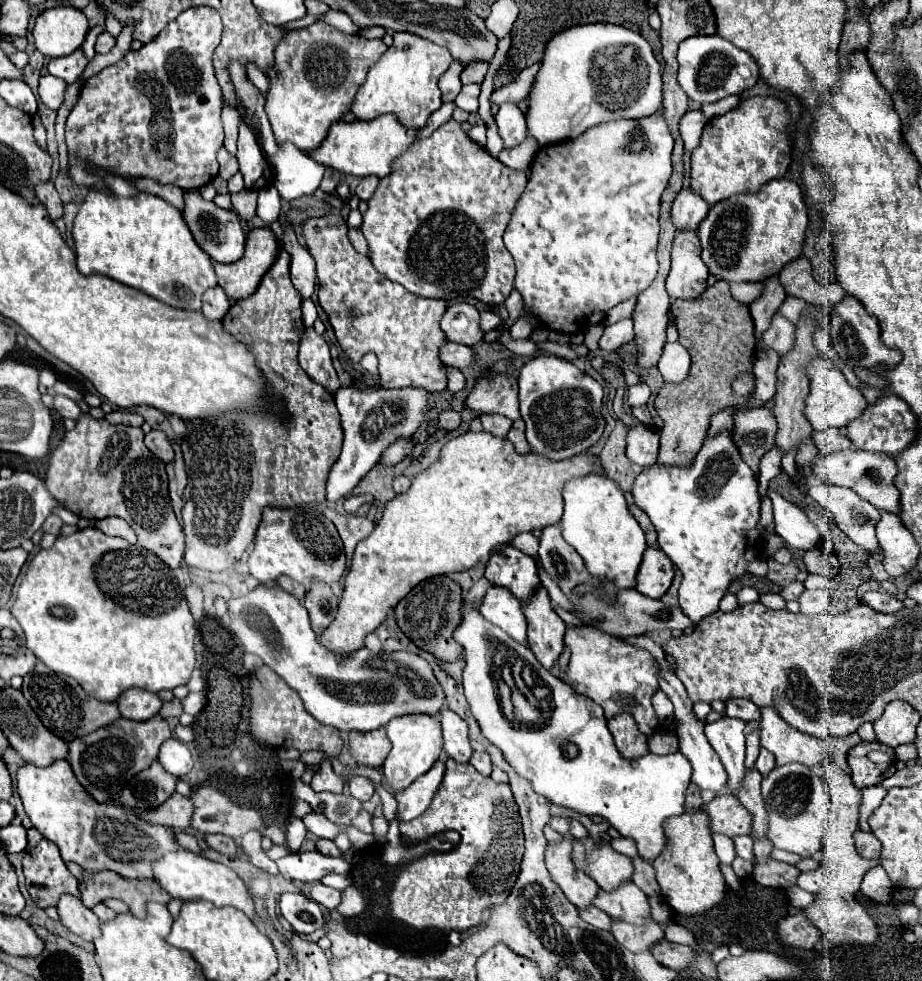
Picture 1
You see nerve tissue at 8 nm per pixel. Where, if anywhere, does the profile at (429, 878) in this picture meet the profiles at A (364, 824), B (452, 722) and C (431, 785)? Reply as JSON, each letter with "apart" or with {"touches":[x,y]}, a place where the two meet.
{"A":"apart","B":{"touches":[457,761]},"C":{"touches":[433,798]}}

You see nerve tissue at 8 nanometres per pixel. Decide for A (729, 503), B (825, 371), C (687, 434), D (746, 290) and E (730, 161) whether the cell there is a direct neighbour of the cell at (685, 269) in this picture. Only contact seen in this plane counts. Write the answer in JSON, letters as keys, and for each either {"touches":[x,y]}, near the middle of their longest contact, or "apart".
{"A":"apart","B":"apart","C":{"touches":[691,299]},"D":"apart","E":"apart"}

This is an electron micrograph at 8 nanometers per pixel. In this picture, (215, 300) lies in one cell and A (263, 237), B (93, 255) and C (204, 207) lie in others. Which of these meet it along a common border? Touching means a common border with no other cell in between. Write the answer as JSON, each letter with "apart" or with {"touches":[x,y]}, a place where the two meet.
{"A":{"touches":[224,292]},"B":{"touches":[203,294]},"C":"apart"}

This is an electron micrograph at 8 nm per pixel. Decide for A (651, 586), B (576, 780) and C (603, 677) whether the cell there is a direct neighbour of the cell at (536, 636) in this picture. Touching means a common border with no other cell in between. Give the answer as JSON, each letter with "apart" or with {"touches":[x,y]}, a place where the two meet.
{"A":"apart","B":{"touches":[539,661]},"C":{"touches":[564,637]}}

